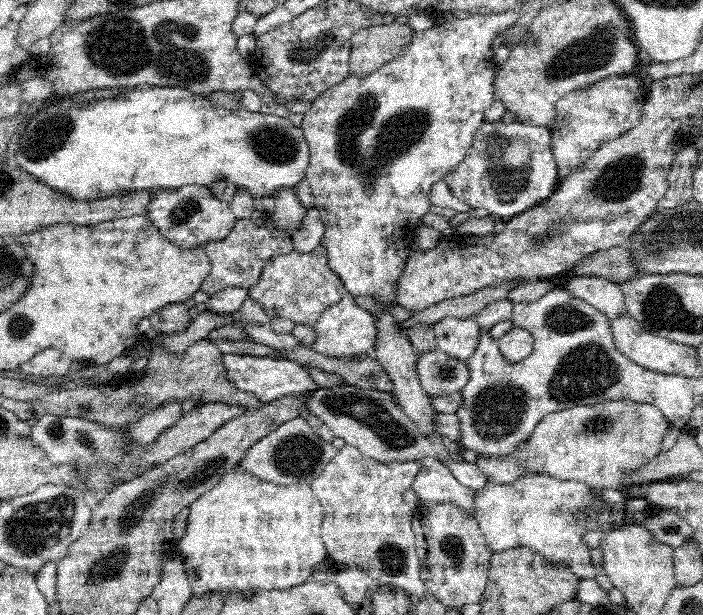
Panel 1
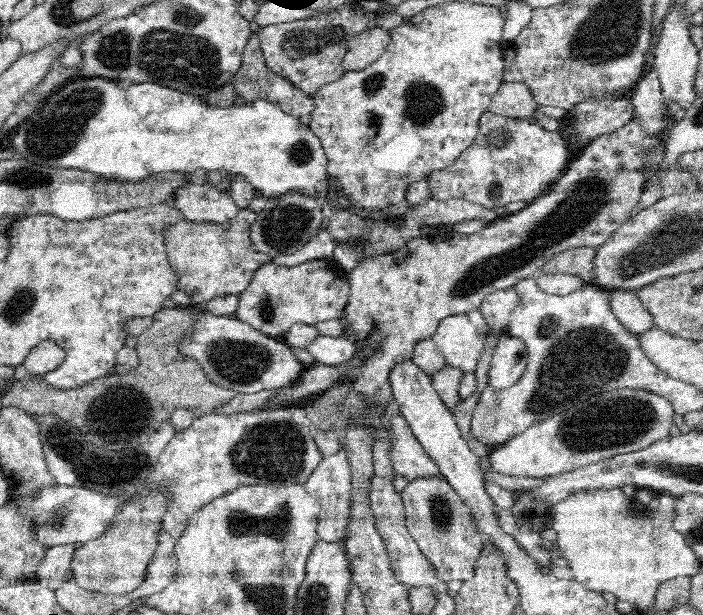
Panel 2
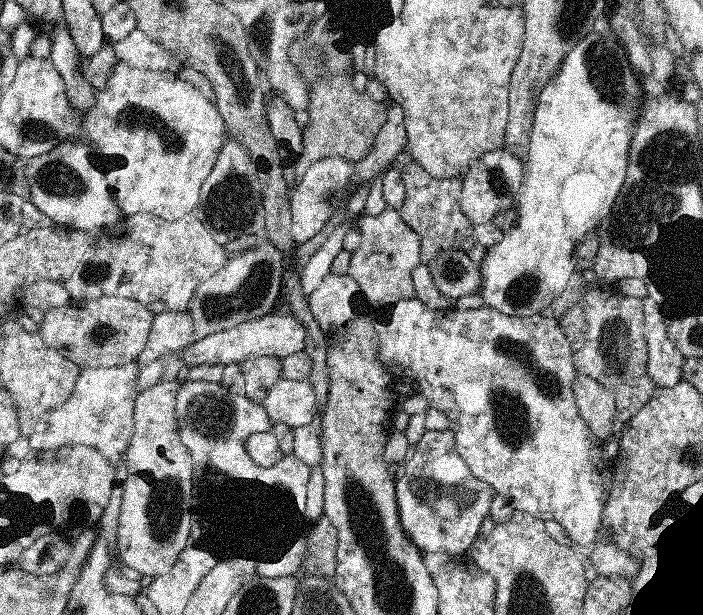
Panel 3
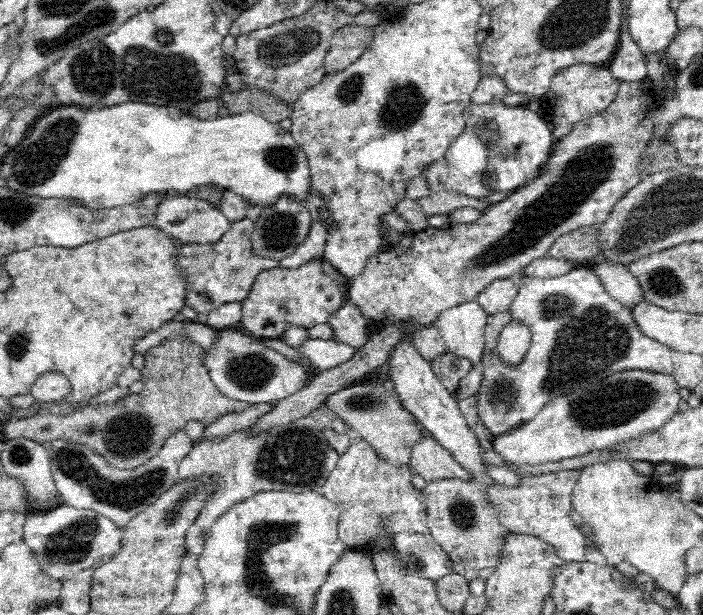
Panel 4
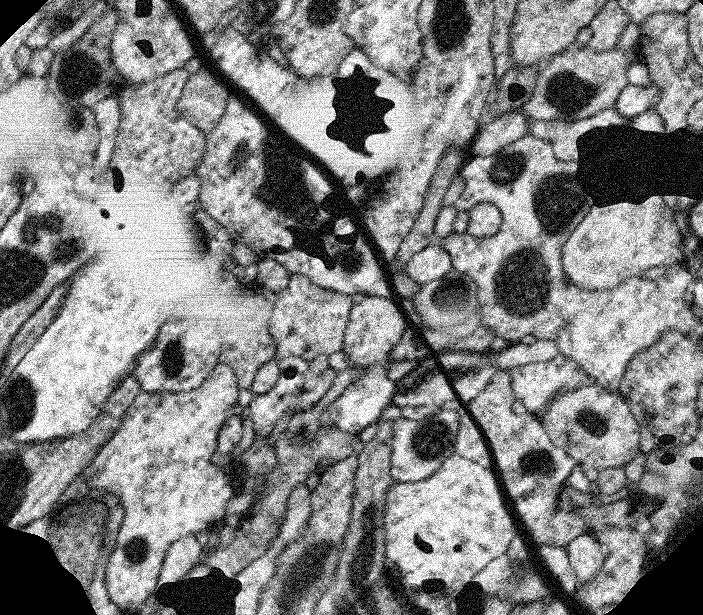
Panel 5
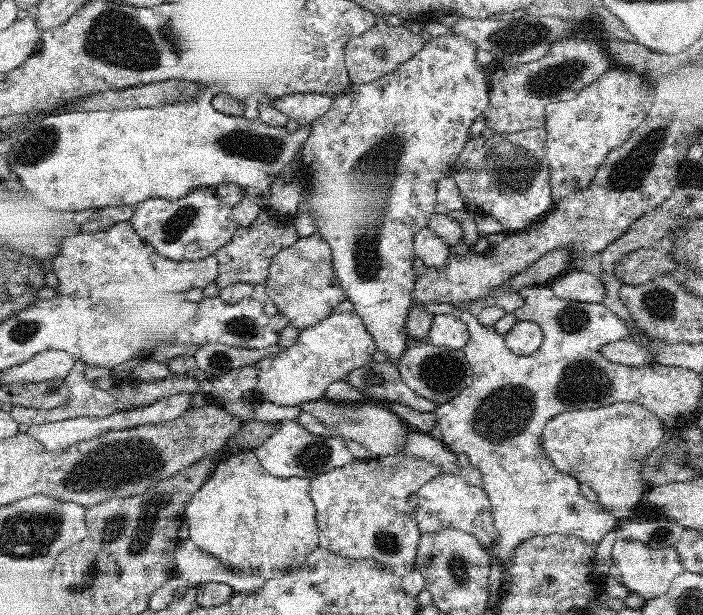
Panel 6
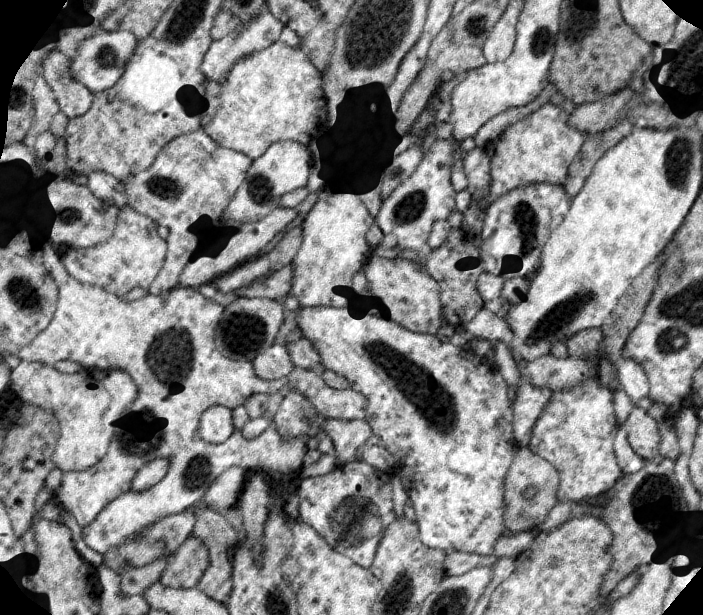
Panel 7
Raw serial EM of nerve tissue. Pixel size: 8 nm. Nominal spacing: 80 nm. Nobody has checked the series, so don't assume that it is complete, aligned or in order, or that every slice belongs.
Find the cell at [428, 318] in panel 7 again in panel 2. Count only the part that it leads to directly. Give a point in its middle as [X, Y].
[316, 292]

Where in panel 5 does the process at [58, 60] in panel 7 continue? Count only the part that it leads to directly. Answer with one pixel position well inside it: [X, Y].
[584, 552]

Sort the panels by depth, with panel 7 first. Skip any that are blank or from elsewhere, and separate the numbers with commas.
7, 6, 5, 1, 3, 4, 2

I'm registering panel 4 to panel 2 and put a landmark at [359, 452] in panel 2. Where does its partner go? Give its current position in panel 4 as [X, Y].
[371, 451]

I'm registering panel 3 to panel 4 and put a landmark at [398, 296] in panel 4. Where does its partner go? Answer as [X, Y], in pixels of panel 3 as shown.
[345, 355]

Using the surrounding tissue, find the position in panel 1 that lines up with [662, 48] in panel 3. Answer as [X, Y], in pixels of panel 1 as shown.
[12, 87]

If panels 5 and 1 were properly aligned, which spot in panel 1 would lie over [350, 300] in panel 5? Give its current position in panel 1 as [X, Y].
[343, 299]

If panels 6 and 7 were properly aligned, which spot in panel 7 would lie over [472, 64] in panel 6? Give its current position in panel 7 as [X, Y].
[460, 556]

